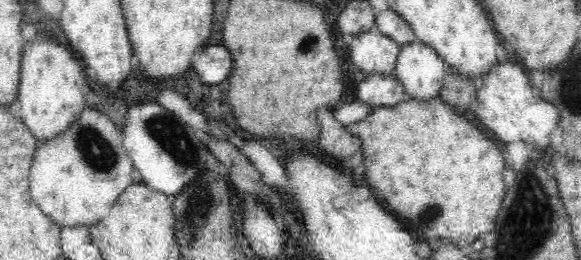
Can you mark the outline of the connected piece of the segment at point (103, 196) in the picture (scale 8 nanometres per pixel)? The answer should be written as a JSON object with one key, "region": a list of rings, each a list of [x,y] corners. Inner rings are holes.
{"region":[[[87,107],[78,115],[65,133],[51,141],[37,144],[30,167],[30,194],[40,211],[49,216],[59,228],[87,226],[89,229],[107,214],[125,188],[133,184],[131,171],[134,163],[123,145],[120,131],[110,117]]]}

